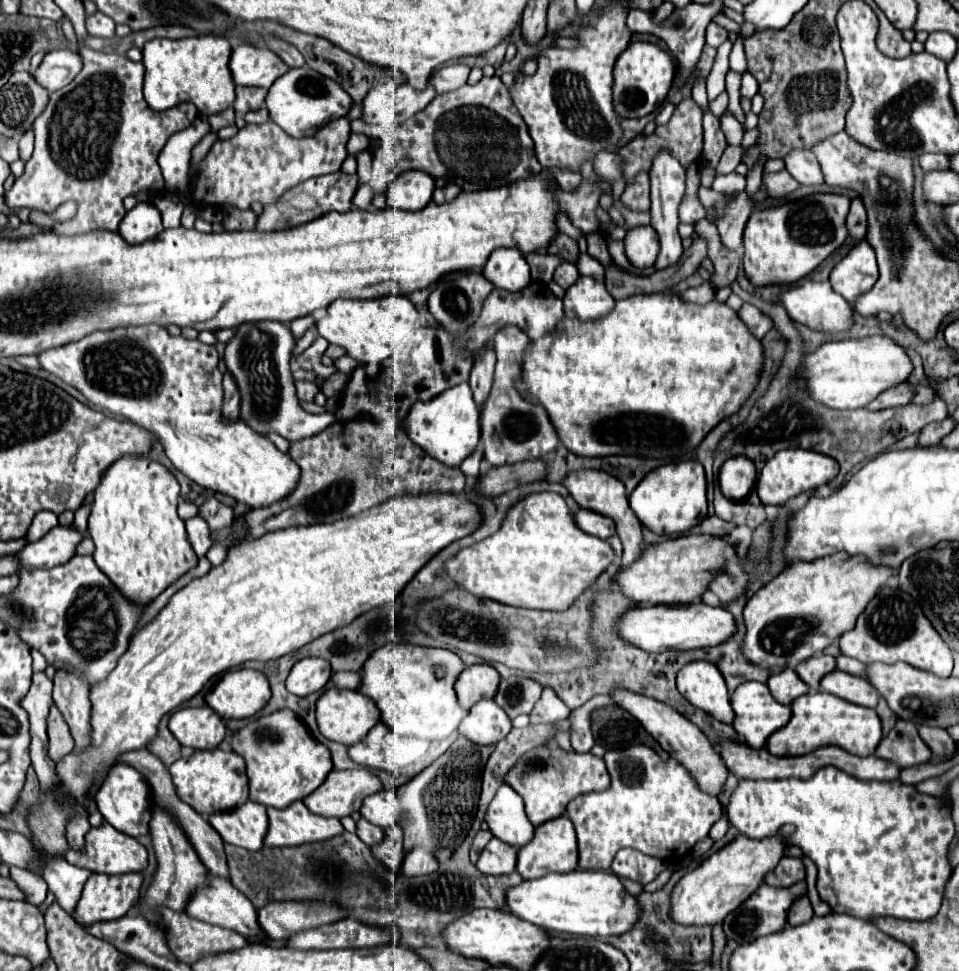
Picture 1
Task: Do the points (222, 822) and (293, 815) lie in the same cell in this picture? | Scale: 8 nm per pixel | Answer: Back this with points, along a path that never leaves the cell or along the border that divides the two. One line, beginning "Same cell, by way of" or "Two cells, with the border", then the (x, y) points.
Two cells, with the border (264, 845), (264, 838), (267, 834), (269, 826), (266, 808)

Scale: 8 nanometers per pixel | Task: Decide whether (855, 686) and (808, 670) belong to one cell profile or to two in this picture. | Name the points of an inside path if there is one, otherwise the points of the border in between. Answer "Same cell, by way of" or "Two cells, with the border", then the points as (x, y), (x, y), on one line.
Two cells, with the border (820, 690), (821, 679), (823, 679), (825, 675), (828, 675), (829, 673), (832, 673), (834, 670), (836, 670)

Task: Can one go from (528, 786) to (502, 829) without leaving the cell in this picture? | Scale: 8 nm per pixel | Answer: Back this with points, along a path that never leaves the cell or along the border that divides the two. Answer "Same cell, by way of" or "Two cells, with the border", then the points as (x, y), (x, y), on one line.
Two cells, with the border (504, 782), (506, 782), (506, 784), (509, 784), (522, 797), (527, 817), (536, 828)

